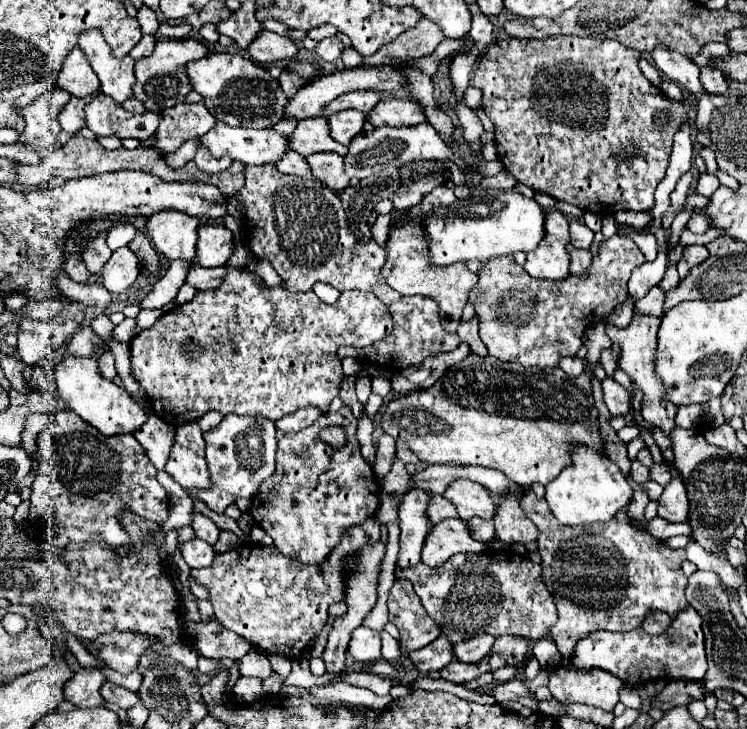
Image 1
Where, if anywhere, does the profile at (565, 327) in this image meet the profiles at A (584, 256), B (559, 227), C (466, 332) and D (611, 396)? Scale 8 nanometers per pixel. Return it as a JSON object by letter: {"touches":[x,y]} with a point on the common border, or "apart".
{"A":{"touches":[586,268]},"B":{"touches":[543,279]},"C":{"touches":[480,336]},"D":"apart"}

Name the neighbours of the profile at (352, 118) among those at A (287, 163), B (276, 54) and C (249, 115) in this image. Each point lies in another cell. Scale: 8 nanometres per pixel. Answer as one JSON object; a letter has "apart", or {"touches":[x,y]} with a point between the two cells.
{"A":"apart","B":"apart","C":"apart"}

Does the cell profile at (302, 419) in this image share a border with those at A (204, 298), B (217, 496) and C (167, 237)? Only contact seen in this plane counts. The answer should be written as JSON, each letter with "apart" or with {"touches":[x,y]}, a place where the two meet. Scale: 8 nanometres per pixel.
{"A":{"touches":[299,409]},"B":{"touches":[276,427]},"C":"apart"}

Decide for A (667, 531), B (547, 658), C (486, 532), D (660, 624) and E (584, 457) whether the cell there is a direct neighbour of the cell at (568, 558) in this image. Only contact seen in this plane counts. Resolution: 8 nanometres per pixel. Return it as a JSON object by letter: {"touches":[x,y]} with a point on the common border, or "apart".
{"A":{"touches":[652,535]},"B":{"touches":[556,647]},"C":"apart","D":{"touches":[655,611]},"E":{"touches":[578,524]}}

